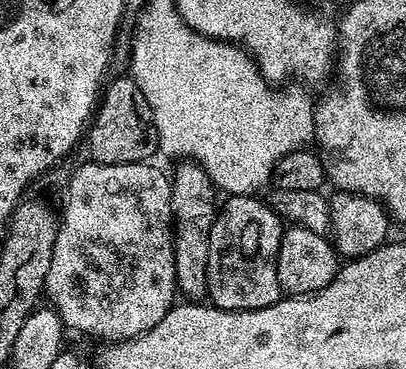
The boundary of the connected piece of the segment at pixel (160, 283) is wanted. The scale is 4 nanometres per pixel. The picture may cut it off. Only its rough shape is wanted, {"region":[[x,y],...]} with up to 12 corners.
{"region":[[153,162],[71,170],[45,298],[136,339],[175,306]]}

